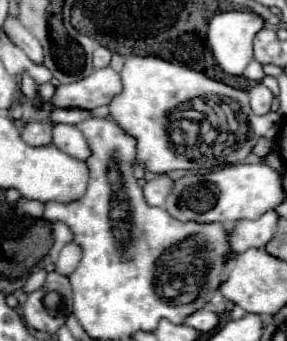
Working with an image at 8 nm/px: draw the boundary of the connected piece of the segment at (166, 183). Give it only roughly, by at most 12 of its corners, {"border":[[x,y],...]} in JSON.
{"border":[[156,176],[144,184],[144,198],[152,206],[164,206],[174,180]]}

